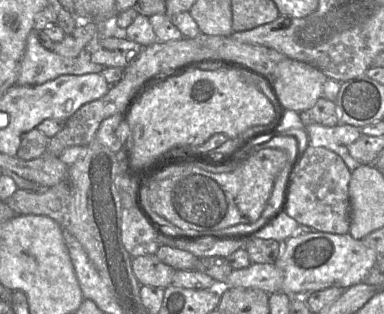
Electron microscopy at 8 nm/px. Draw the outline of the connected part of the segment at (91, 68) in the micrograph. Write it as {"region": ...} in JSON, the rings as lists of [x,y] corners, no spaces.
{"region":[[[33,29],[26,43],[26,49],[21,61],[18,85],[35,86],[55,80],[61,75],[83,75],[101,73],[108,68],[94,63],[90,54],[83,53],[75,58],[67,58],[46,49],[40,42],[38,33]]]}

